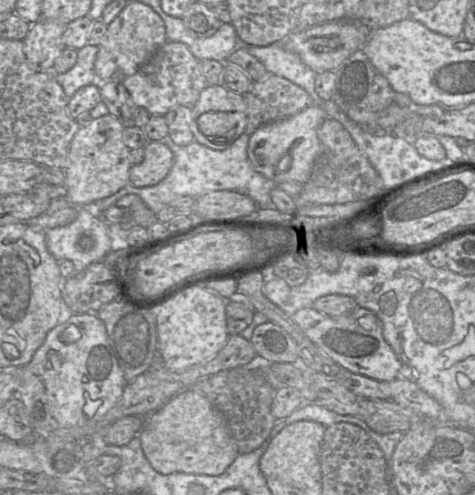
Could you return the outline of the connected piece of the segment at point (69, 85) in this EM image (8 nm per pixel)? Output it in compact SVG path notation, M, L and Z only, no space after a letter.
M85 45L78 50L75 65L62 74L54 74L55 80L62 86L68 99L83 86L97 84L94 63L99 47Z

